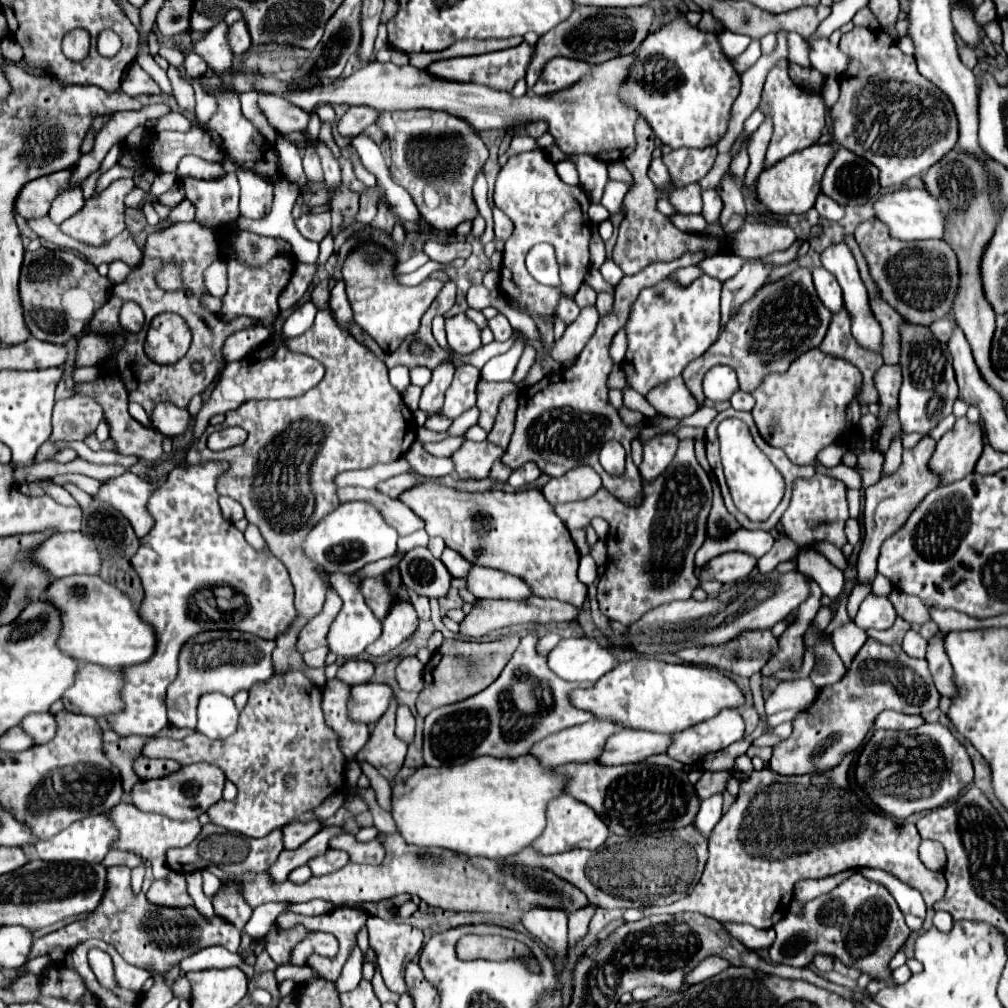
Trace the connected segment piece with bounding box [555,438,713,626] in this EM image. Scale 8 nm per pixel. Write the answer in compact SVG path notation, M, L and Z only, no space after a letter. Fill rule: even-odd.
M685 438L679 442L677 454L673 462L667 466L667 470L653 482L643 480L643 502L639 506L627 506L615 496L611 496L605 488L599 488L587 500L579 500L579 502L571 502L571 504L563 504L555 508L557 516L563 520L563 524L569 530L585 528L595 516L609 522L609 536L607 536L609 562L607 562L605 576L599 580L599 594L597 594L599 608L609 620L617 620L629 626L637 618L641 618L645 612L661 604L691 598L693 590L699 586L693 558L695 558L695 552L705 542L705 522L711 510L711 498L713 498L711 480L707 472L695 460L693 440Z

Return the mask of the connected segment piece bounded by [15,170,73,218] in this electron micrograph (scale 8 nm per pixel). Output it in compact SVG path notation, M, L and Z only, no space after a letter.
M61 170L61 172L53 172L49 176L41 176L37 180L31 180L29 184L23 186L21 194L17 196L15 210L23 218L47 216L59 190L69 186L71 174L73 174L73 170Z

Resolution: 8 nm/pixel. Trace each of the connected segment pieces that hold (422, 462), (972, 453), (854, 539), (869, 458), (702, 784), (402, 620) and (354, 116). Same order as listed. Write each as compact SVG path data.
M413 442L413 446L409 448L409 452L405 454L409 464L413 466L415 472L423 474L423 476L447 476L455 472L455 464L451 458L437 458L431 456L423 450L423 446L419 442Z
M959 418L955 426L937 442L937 448L929 460L929 470L939 476L939 486L951 484L953 480L961 480L963 476L969 476L975 470L975 462L979 460L983 452L983 432L979 424L969 424L967 418Z
M853 518L847 520L847 524L845 524L845 536L847 536L847 542L849 542L851 546L855 546L855 544L859 542L859 538L861 538L861 528L859 528L859 522L857 522L857 520L853 520Z
M867 450L867 452L859 454L857 472L861 476L861 490L869 488L871 484L875 484L881 478L881 468L883 468L883 454L881 452Z
M725 768L719 772L703 772L701 780L695 784L695 790L701 796L701 800L705 800L717 792L725 792L727 780L731 776L733 776L733 768Z
M397 602L387 618L383 620L383 634L377 642L373 642L365 652L369 656L385 656L393 652L401 642L405 642L415 630L417 630L419 618L417 612L411 604L407 602Z
M351 106L339 122L339 132L343 136L357 136L367 126L377 124L381 110L373 110L369 106Z

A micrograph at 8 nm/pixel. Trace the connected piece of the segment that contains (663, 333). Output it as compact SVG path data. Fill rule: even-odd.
M701 276L689 286L681 286L677 280L665 278L655 286L641 290L625 324L629 346L621 368L627 376L629 388L647 396L659 384L681 376L685 366L699 358L717 340L719 296L721 282L711 276Z

